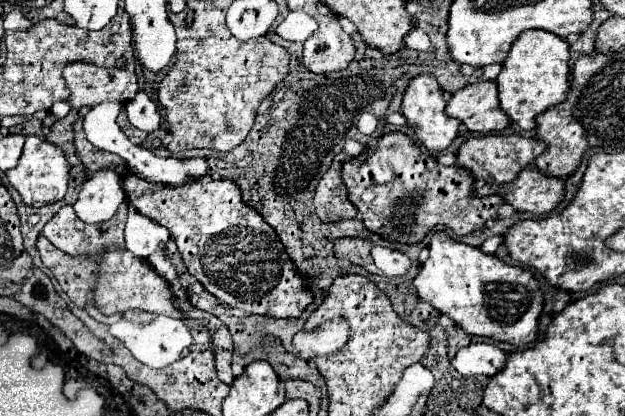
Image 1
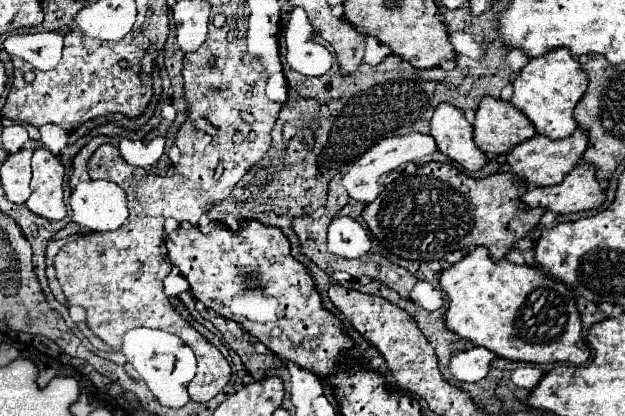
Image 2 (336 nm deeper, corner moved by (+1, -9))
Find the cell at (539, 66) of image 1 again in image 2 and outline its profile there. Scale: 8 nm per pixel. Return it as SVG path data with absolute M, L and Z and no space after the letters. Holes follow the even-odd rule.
M566 48L550 50L550 52L546 52L546 56L538 56L538 58L530 60L520 70L520 74L514 78L512 86L514 86L514 94L512 94L510 102L512 102L512 106L522 110L522 114L528 116L528 120L536 128L536 134L558 140L558 138L570 136L578 128L578 124L572 116L572 110L578 104L578 100L582 98L582 94L586 92L588 78L584 74L584 70L580 68L580 62L574 56L570 56L570 52L566 52Z

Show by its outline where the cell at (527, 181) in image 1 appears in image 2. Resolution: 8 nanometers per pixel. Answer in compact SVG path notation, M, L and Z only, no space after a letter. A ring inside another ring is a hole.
M578 164L566 174L560 184L544 188L544 198L540 206L556 214L598 208L604 202L606 194L594 178L594 172L596 168L592 164Z

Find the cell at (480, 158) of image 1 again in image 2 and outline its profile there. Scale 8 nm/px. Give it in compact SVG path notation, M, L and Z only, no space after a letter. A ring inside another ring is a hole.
M576 128L568 138L562 140L550 140L546 136L536 134L530 140L520 142L516 148L512 148L506 156L506 164L528 186L554 186L560 184L566 172L570 172L570 168L574 168L582 160L582 152L586 150L586 144L588 144L588 136L580 128Z

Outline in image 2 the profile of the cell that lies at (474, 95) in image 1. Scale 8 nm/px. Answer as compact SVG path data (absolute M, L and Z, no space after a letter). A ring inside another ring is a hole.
M482 98L474 120L474 144L482 152L504 154L534 134L532 122L510 102Z

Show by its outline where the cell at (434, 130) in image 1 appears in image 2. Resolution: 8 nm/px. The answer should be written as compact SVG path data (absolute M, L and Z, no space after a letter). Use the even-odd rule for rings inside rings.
M438 104L430 120L430 134L438 150L464 170L476 172L486 164L484 152L472 140L472 124L452 104Z

